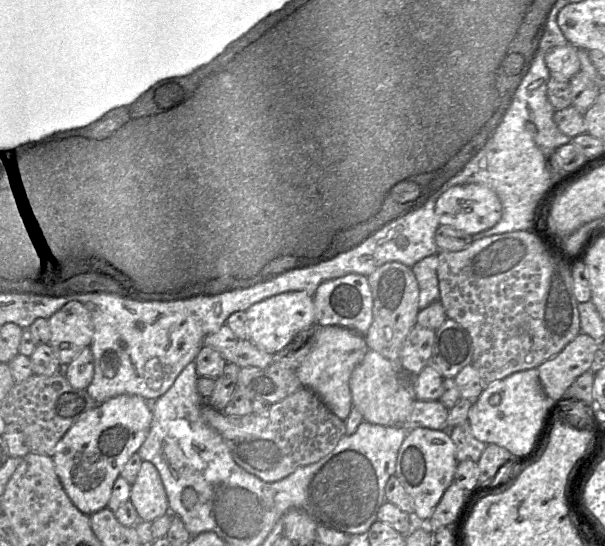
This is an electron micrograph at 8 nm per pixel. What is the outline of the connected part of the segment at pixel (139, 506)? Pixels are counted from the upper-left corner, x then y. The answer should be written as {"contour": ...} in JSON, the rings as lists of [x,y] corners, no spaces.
{"contour":[[[143,461],[135,482],[131,485],[130,501],[140,521],[153,522],[170,512],[169,502],[156,466]]]}

